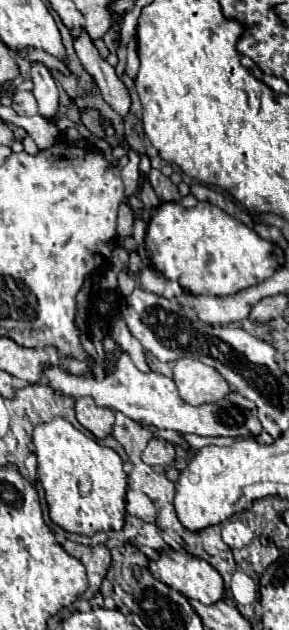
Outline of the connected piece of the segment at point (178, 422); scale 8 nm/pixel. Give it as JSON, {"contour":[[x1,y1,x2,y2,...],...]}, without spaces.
{"contour":[[120,353,114,373,104,381,96,381,94,377,74,377,64,373,60,367,50,367,44,371,44,383,48,383,56,393,74,399,90,395,100,407,110,407,142,425,154,425,156,429,174,429,200,437,258,437,262,433,260,421,256,417,256,405,244,399,240,393,232,391,216,403,202,403,196,407,188,405,180,399,172,377,156,371,144,373,136,369,128,353]]}

